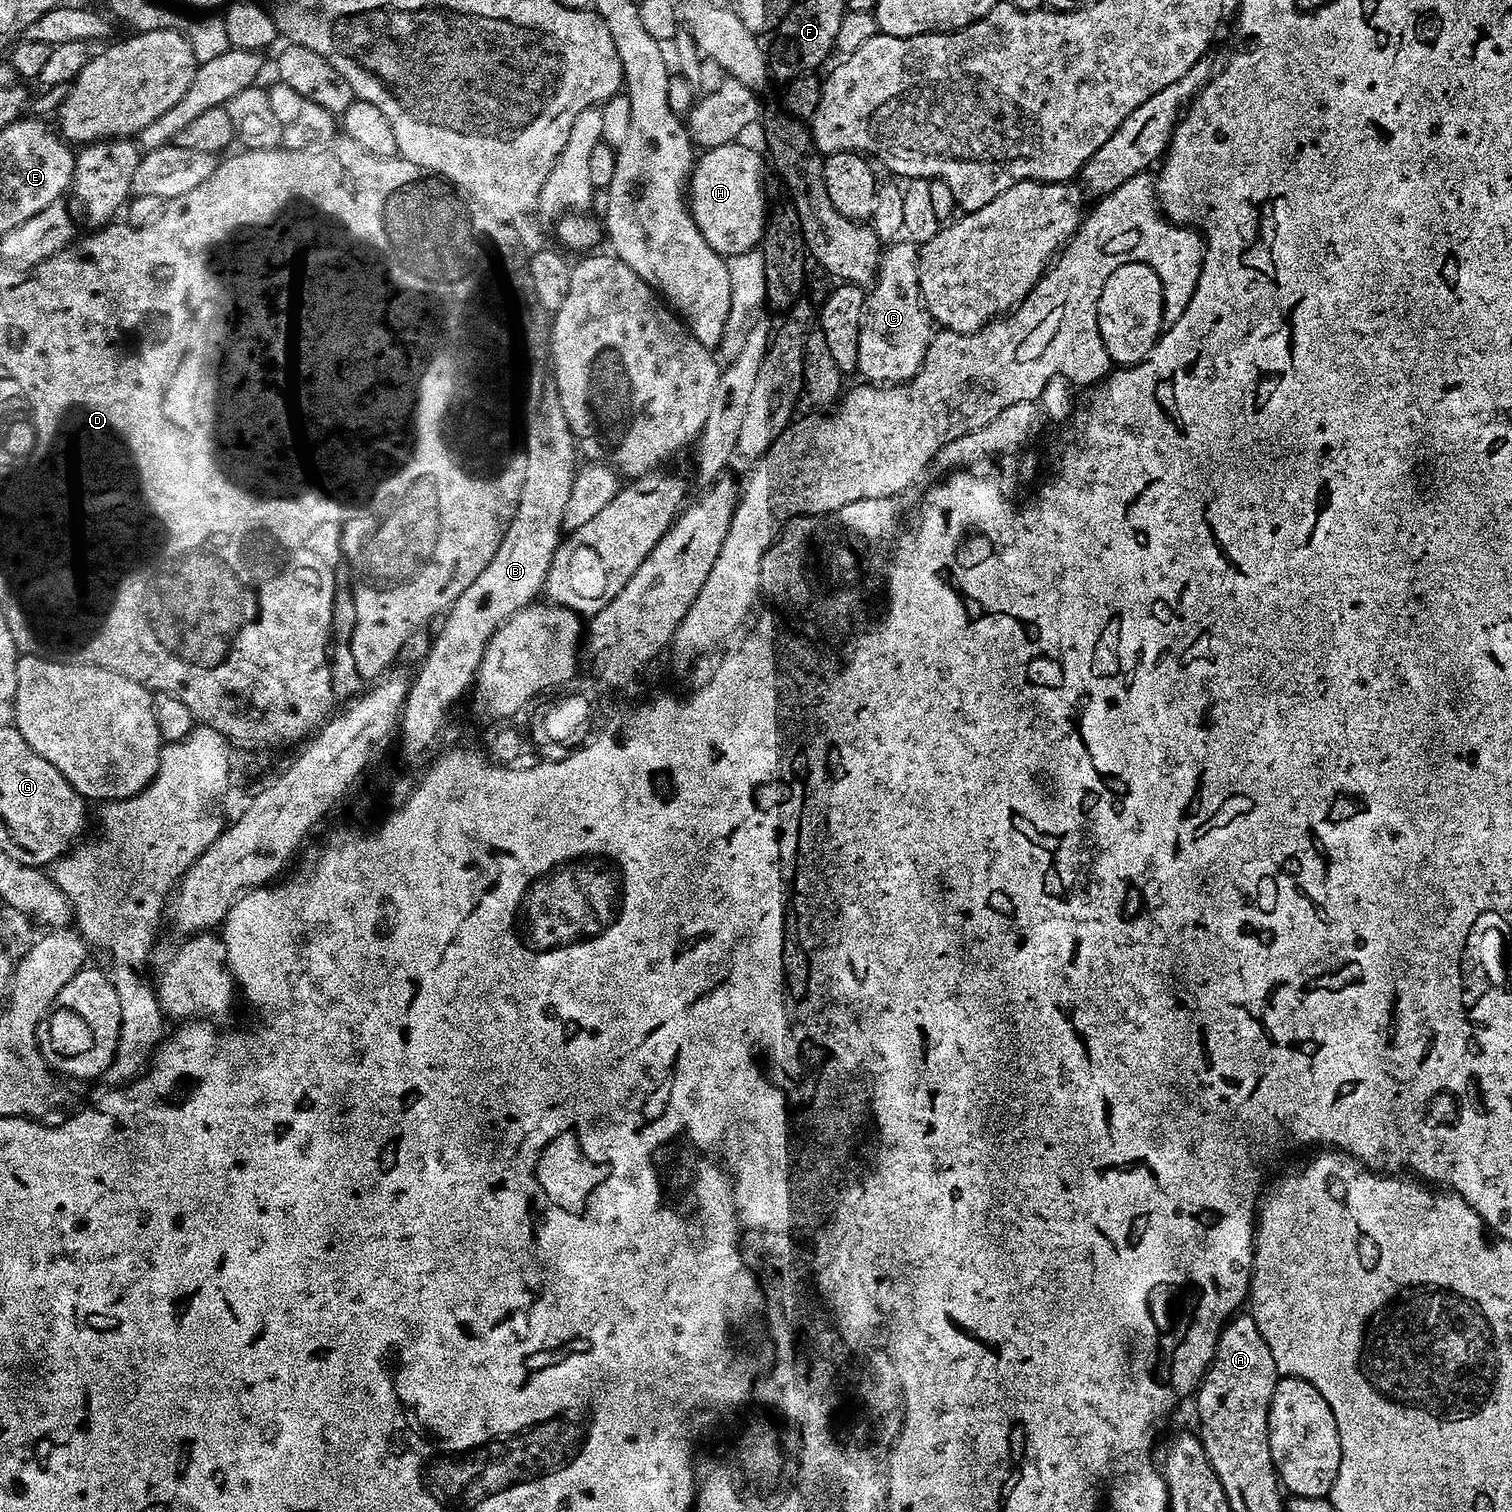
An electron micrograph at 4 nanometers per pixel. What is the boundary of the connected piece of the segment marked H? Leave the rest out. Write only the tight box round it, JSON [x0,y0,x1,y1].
[690,142,766,258]

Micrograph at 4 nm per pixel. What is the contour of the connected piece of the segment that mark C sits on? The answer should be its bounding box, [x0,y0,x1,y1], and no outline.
[855,238,934,382]

